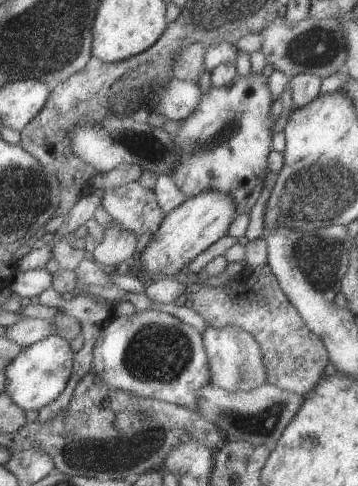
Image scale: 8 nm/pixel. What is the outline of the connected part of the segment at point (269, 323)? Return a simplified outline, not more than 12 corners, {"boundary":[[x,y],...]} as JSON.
{"boundary":[[266,262],[189,299],[205,324],[237,325],[267,383],[303,396],[329,362]]}

